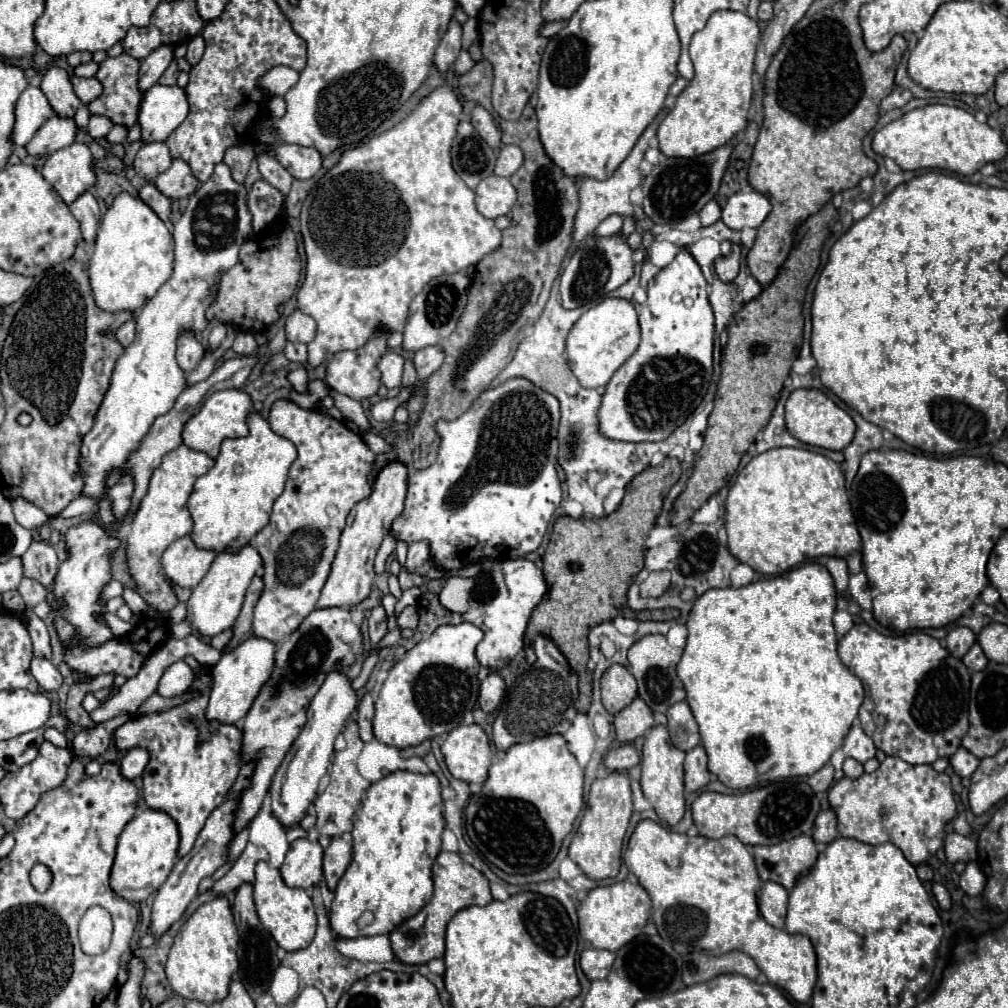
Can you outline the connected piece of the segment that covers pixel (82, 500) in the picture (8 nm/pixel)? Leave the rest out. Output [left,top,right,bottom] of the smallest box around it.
[59,495,97,519]

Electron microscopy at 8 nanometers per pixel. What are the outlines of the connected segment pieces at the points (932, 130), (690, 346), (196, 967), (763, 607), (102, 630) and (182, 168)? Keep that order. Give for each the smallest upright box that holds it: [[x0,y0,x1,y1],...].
[[873,103,1007,175],[599,249,713,443],[165,897,237,1005],[677,563,863,789],[53,523,119,645],[155,159,199,199]]

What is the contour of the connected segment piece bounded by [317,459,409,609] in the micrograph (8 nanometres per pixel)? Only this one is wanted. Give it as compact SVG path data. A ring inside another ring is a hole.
M393 459L377 473L371 495L367 499L359 501L351 509L351 513L347 517L347 527L341 533L341 543L335 553L331 573L323 585L321 597L317 601L319 609L321 607L351 607L369 595L373 581L375 581L373 559L379 551L383 537L389 533L391 521L403 511L407 483L409 483L409 467L403 461Z

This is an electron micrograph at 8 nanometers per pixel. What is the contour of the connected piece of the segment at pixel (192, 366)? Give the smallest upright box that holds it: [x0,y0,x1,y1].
[177,331,205,373]

